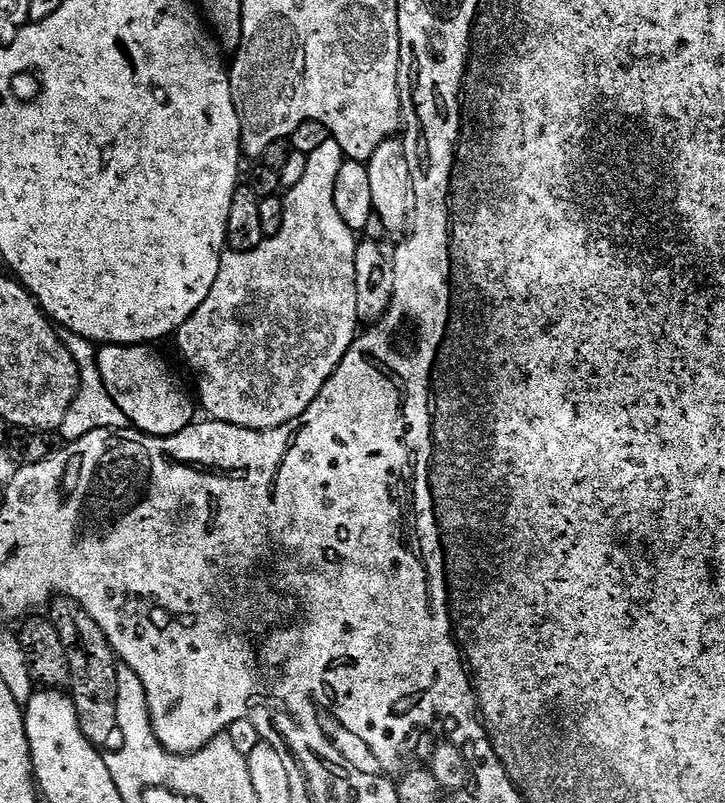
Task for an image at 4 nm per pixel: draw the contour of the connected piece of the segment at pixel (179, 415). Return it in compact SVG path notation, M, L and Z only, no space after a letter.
M105 344L97 351L98 370L101 371L102 382L105 383L110 398L118 402L118 410L126 414L131 427L145 432L148 436L173 436L193 424L195 416L192 415L198 412L198 408L194 403L193 393L191 396L180 385L180 380L172 373L171 366L154 349L155 347L147 344Z

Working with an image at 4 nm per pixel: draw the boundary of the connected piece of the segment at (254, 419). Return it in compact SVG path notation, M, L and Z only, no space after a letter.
M330 138L326 142L322 142L322 146L318 146L318 150L314 150L307 158L306 174L302 174L298 186L287 189L286 195L283 197L284 225L281 232L274 237L265 239L264 243L251 253L238 252L221 260L218 266L218 278L214 282L214 290L210 290L206 302L202 302L202 306L198 306L198 310L194 310L190 319L174 334L177 350L184 355L185 362L197 372L196 380L200 383L199 407L203 411L205 408L208 411L205 413L218 422L265 432L298 418L308 409L310 402L314 402L314 398L318 398L322 386L326 386L326 382L334 374L334 370L342 362L342 358L358 335L358 329L356 329L356 324L358 325L356 315L358 290L354 274L358 236L357 233L350 230L350 226L346 226L346 222L342 222L342 214L338 214L338 206L334 206L334 182L338 178L338 170L342 170L346 157L342 146L338 146L338 142Z

